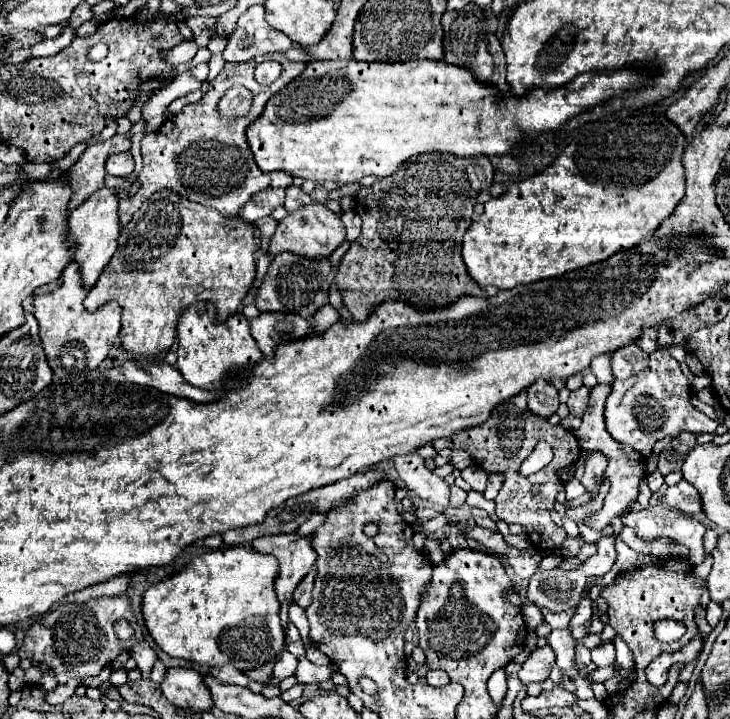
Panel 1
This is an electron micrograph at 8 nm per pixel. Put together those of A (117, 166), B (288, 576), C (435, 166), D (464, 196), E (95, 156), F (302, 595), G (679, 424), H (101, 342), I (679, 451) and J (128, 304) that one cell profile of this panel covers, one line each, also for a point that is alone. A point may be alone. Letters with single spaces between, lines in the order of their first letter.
A
B
C D
E
F
G
H
I
J

